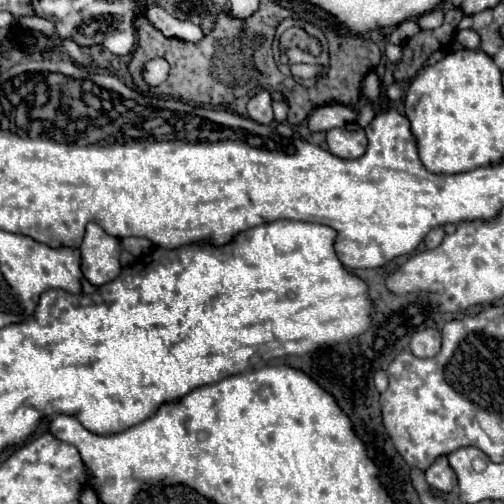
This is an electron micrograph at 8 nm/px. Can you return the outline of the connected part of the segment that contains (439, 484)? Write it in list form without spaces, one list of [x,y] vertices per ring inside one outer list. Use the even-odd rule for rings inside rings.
[[[440,456],[428,470],[426,470],[426,482],[430,488],[438,492],[452,492],[456,486],[456,474],[448,464],[446,456]]]

